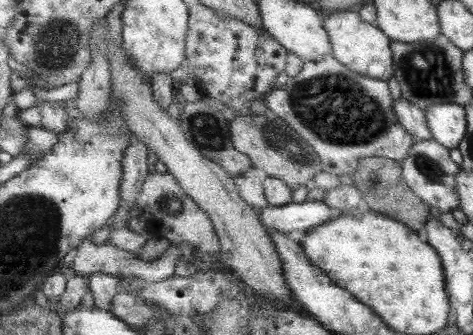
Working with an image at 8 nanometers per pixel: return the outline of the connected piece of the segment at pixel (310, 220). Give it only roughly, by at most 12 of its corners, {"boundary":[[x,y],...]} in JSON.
{"boundary":[[325,201],[259,209],[263,224],[300,243],[341,215]]}

